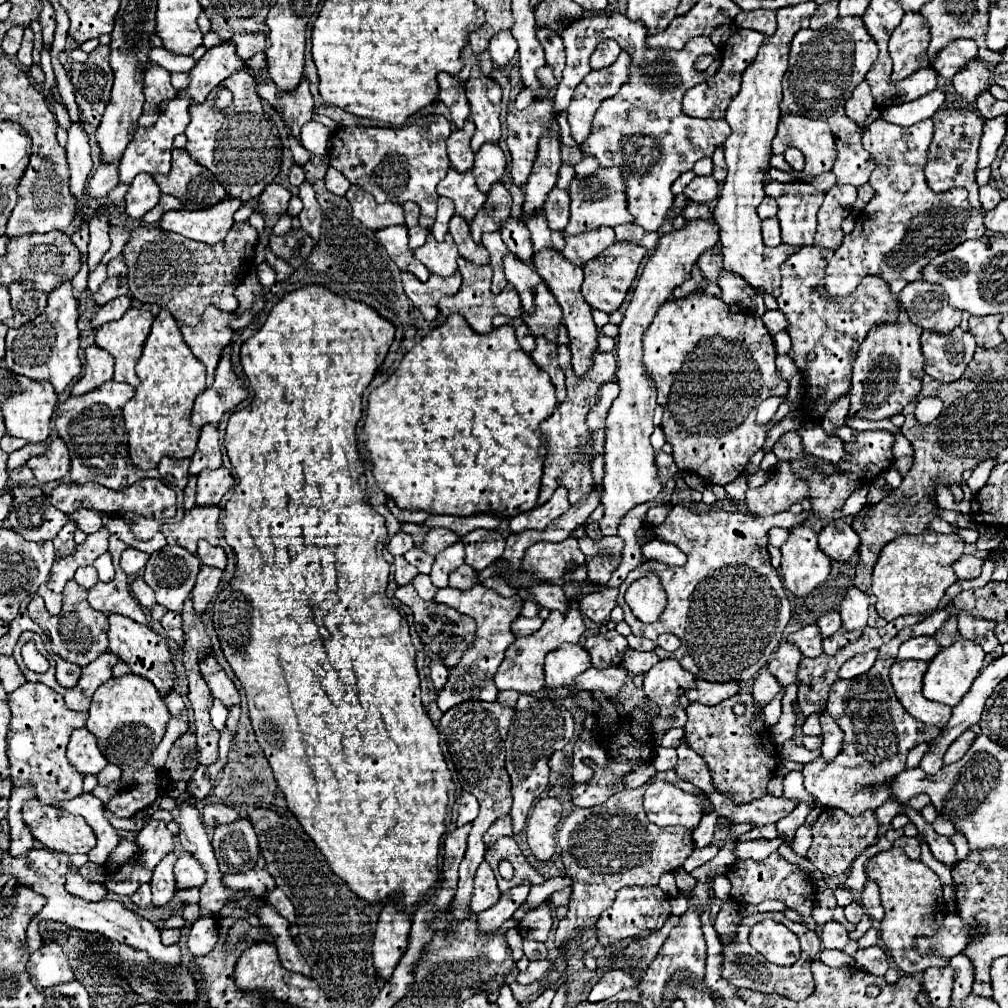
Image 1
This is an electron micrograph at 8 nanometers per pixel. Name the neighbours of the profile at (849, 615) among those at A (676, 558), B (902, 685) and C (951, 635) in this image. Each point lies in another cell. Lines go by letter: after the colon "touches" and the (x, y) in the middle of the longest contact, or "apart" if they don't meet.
A: apart
B: apart
C: apart

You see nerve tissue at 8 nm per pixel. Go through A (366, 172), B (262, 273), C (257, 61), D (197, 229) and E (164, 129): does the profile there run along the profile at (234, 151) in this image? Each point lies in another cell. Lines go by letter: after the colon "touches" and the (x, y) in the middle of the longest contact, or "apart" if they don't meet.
A: apart
B: apart
C: touches (249, 74)
D: touches (236, 197)
E: touches (189, 118)

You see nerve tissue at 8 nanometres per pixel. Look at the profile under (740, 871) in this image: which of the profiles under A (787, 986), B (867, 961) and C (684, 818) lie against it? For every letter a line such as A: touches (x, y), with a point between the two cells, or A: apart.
A: touches (808, 926)
B: apart
C: apart

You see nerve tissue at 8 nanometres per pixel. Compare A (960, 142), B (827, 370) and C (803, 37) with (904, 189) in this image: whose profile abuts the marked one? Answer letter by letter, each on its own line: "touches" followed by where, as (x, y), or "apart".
A: touches (950, 188)
B: touches (855, 287)
C: touches (869, 154)

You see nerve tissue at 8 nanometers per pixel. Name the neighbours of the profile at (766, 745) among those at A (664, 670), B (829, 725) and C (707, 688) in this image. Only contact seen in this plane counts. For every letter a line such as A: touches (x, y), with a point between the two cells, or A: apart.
A: touches (686, 718)
B: apart
C: touches (714, 704)

